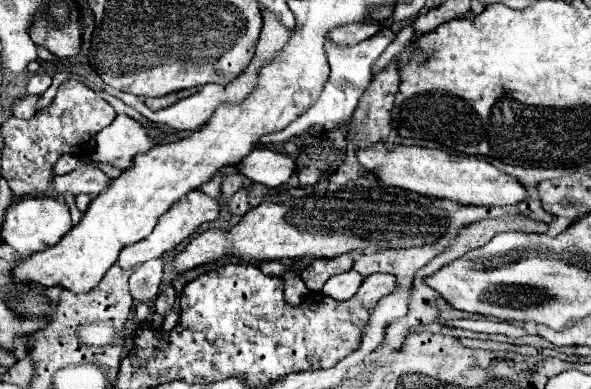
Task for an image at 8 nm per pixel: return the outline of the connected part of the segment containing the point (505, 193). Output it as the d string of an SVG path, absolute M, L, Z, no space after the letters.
M384 144L358 150L356 156L366 170L372 170L388 186L398 186L430 198L446 198L472 206L508 206L526 198L526 190L518 184L518 180L514 180L514 176L500 172L496 166L480 158L452 156L444 150L420 146L396 146L394 150L388 150Z

